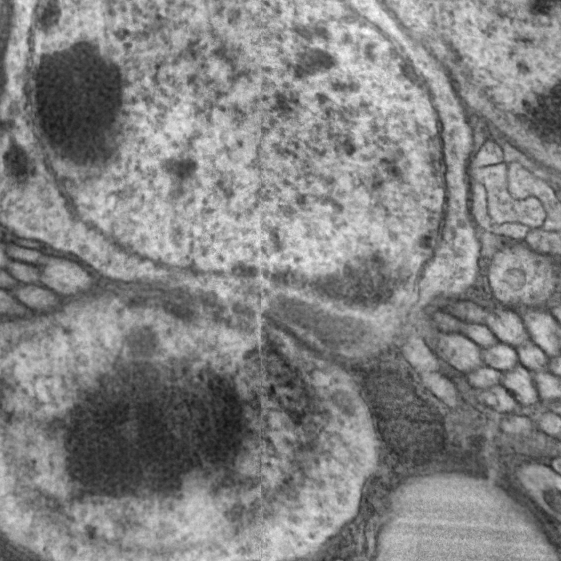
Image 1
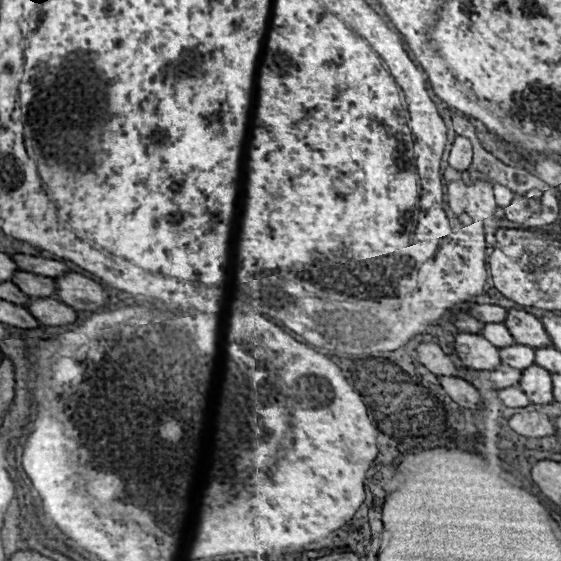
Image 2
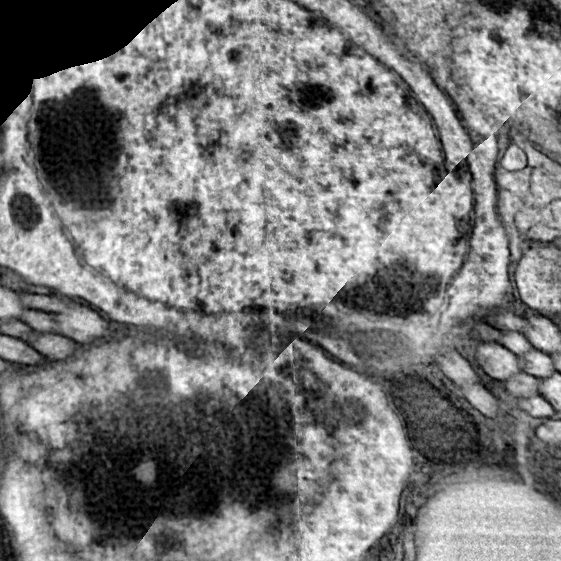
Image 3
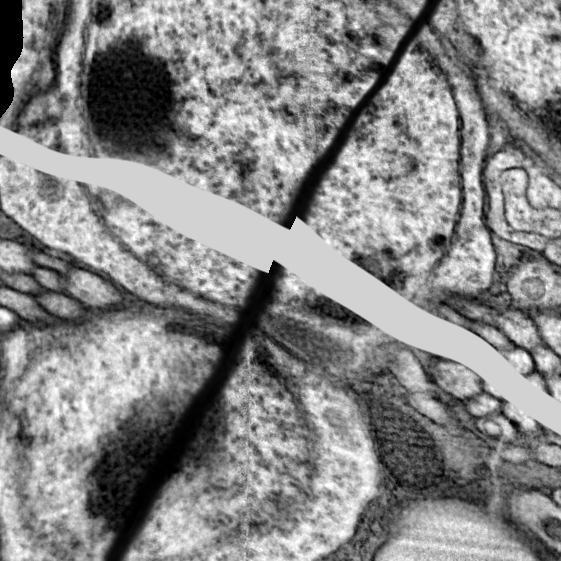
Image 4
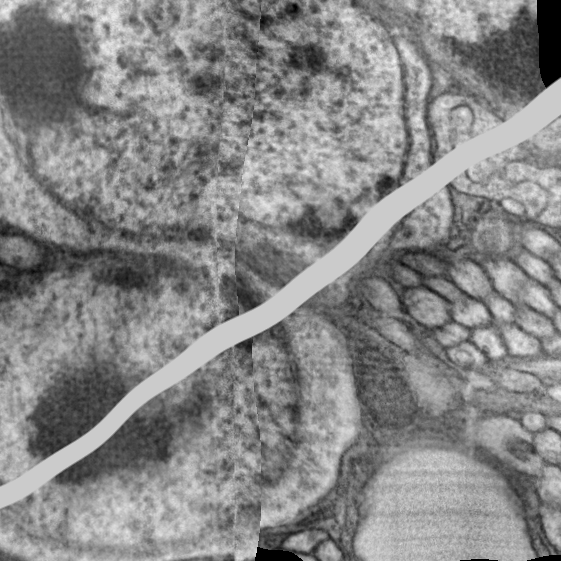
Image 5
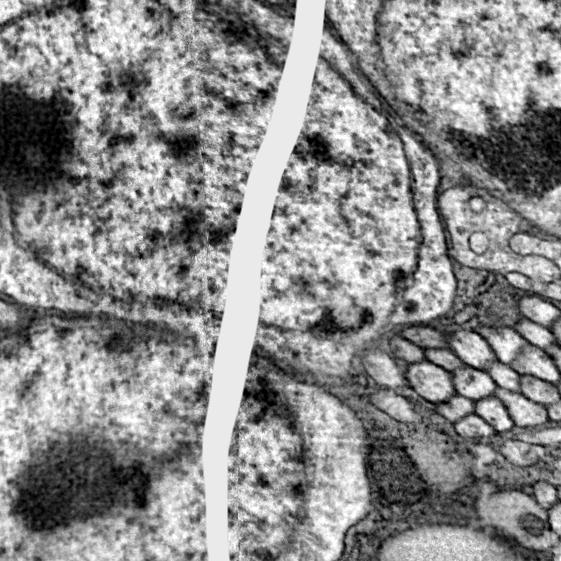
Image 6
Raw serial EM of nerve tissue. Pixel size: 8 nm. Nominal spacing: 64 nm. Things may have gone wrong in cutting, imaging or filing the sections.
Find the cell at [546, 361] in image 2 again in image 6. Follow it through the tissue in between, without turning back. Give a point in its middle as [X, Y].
[506, 377]

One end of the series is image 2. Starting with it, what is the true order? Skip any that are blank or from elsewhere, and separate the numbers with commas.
2, 3, 1, 4, 5, 6

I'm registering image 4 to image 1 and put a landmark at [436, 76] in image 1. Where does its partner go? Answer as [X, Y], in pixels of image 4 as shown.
[460, 70]

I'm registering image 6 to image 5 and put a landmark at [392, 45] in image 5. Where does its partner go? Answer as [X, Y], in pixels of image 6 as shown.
[395, 136]

